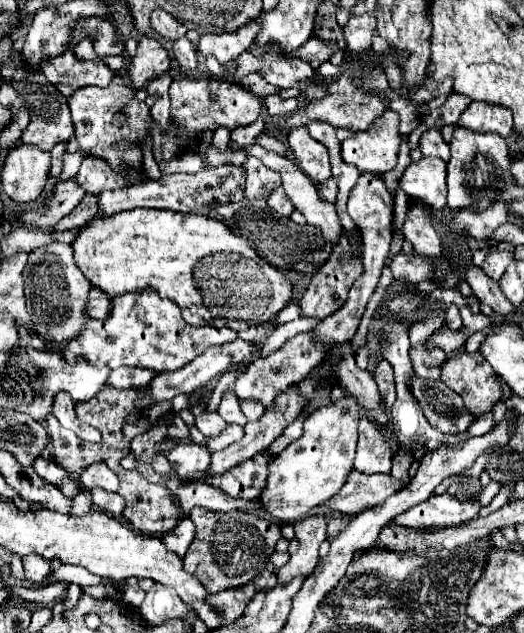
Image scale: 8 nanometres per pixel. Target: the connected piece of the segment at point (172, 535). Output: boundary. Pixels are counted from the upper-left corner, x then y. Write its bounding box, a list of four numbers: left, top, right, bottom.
[162,517,196,557]

